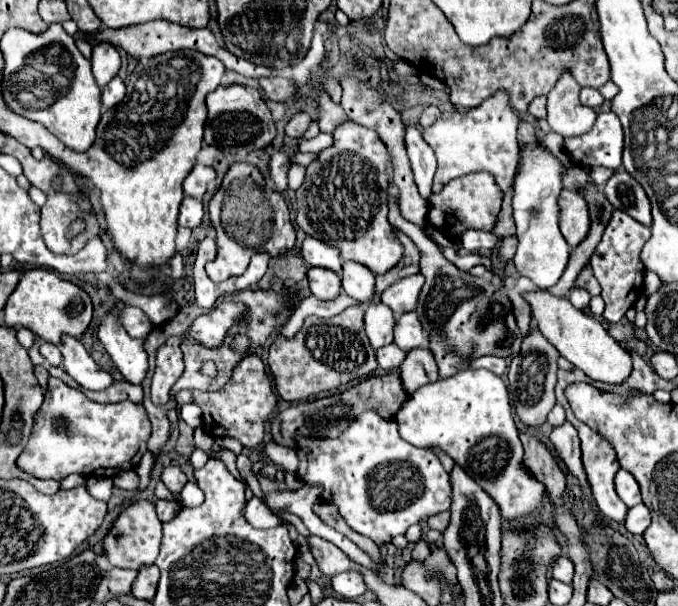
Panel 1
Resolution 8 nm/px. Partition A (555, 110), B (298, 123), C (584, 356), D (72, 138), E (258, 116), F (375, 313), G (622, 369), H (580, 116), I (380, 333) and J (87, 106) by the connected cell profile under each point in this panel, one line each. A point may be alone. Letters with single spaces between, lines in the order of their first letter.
A H
B
C G
D J
E
F I

